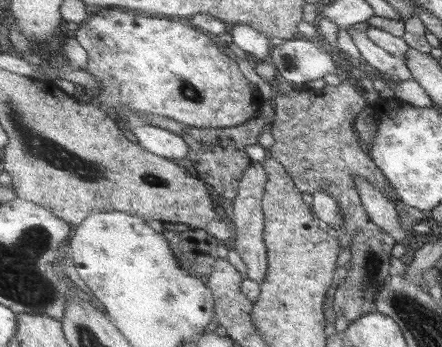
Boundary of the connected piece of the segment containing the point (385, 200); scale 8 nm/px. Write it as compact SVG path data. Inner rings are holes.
M355 174L354 180L370 221L375 222L385 233L400 243L405 239L405 230L400 226L396 203L392 197L377 189L364 175Z

